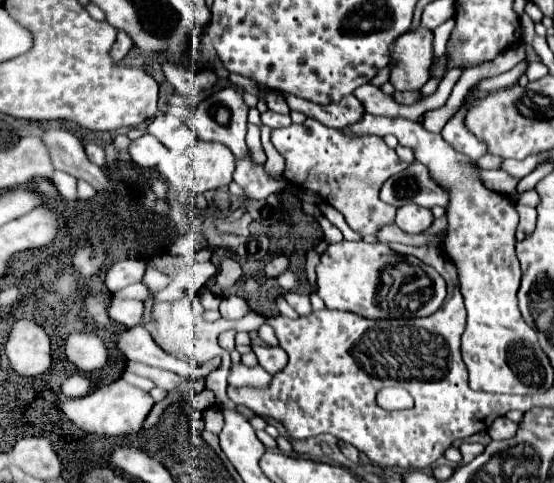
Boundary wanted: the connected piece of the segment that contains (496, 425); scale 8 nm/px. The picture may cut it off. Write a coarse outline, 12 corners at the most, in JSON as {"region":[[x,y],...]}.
{"region":[[507,417],[495,419],[489,427],[491,439],[507,439],[517,423]]}

